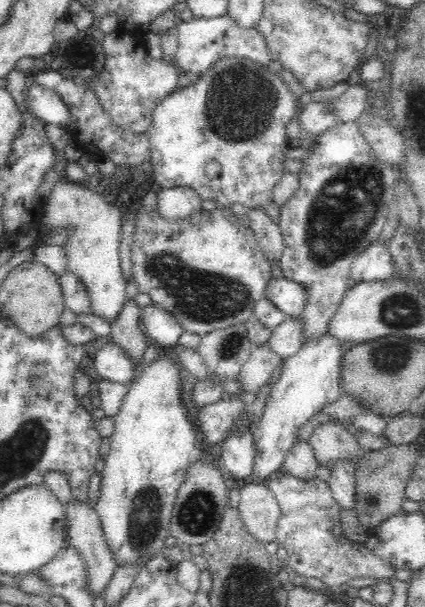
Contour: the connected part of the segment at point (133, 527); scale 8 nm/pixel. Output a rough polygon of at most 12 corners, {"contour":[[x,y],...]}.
{"contour":[[166,355],[128,383],[101,473],[117,565],[165,547],[197,434]]}

